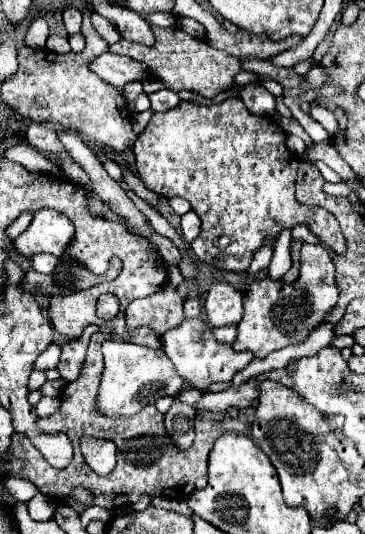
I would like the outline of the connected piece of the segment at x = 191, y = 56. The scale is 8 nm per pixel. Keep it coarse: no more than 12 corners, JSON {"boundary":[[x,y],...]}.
{"boundary":[[179,25],[151,27],[155,45],[119,39],[171,91],[207,99],[231,89],[241,61]]}

